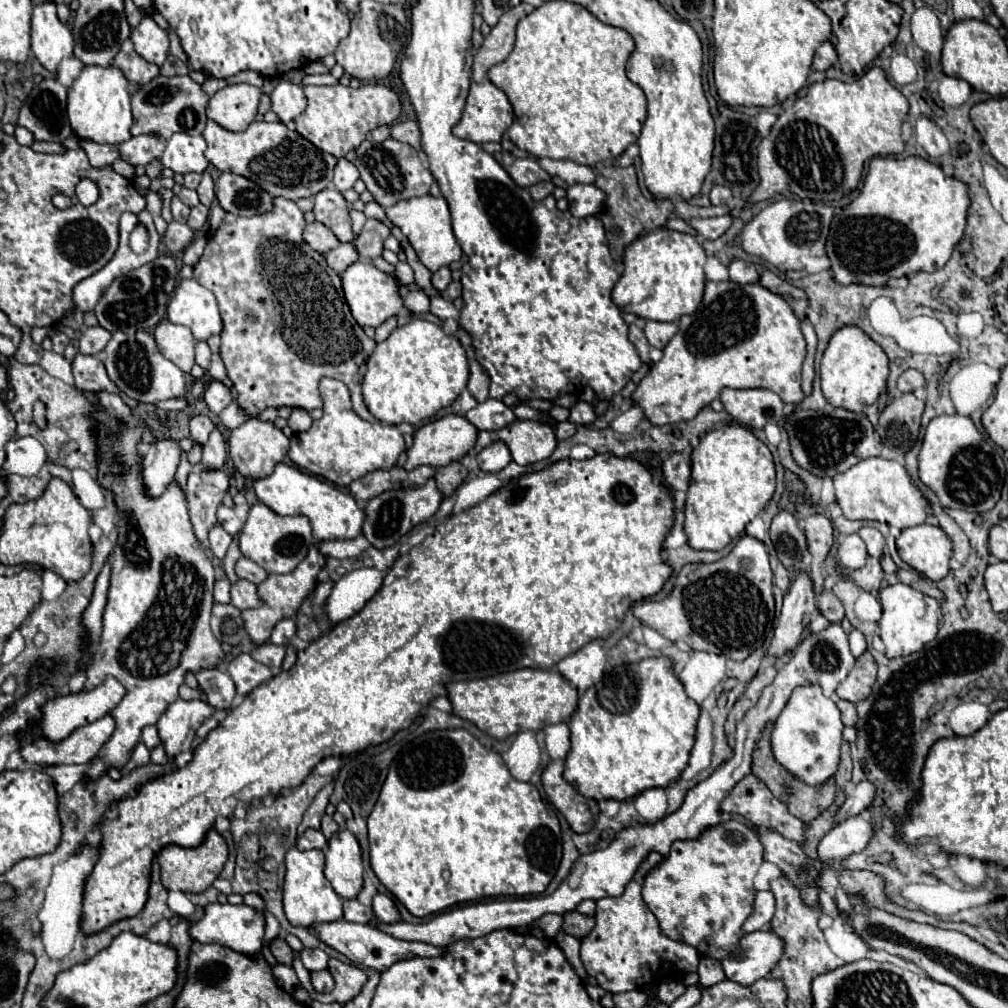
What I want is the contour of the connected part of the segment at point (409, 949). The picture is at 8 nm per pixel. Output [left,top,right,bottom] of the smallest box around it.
[312,919,444,971]

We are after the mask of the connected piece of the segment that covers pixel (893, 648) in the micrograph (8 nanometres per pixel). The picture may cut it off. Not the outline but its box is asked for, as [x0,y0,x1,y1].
[878,583,940,657]

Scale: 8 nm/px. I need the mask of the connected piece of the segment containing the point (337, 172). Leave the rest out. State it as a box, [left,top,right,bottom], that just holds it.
[334,157,360,193]

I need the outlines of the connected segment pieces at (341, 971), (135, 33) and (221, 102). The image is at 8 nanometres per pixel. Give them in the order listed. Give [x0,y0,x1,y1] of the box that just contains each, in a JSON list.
[[328,959,368,1003],[132,17,168,67],[206,83,262,131]]

